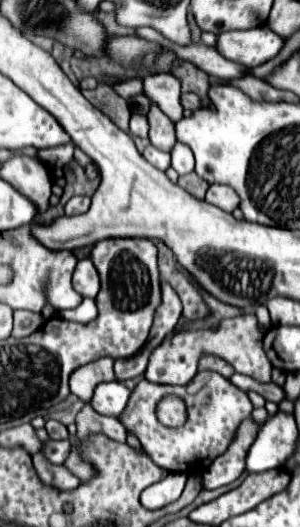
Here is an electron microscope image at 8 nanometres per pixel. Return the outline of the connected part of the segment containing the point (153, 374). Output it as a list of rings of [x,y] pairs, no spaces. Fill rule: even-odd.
[[[242,314],[238,318],[222,320],[222,324],[214,330],[178,332],[172,338],[164,340],[154,350],[144,376],[146,376],[146,380],[150,380],[154,384],[180,384],[180,386],[188,384],[196,376],[196,366],[198,366],[200,356],[208,352],[208,354],[226,358],[226,362],[230,362],[236,372],[268,384],[272,380],[272,366],[262,350],[262,332],[256,326],[258,326],[258,320],[254,314]]]

